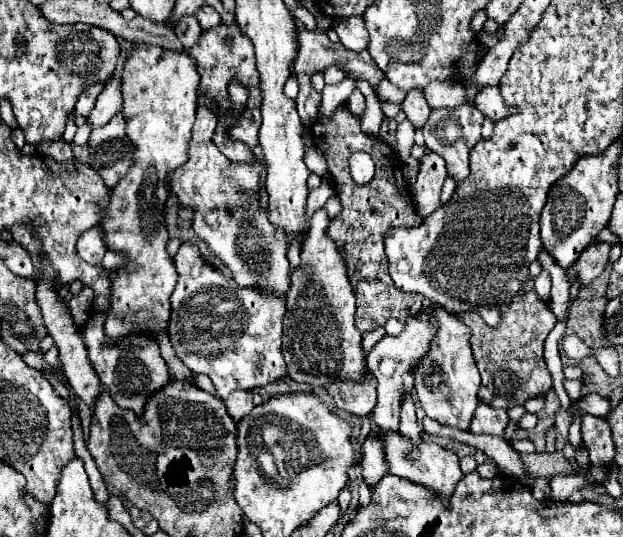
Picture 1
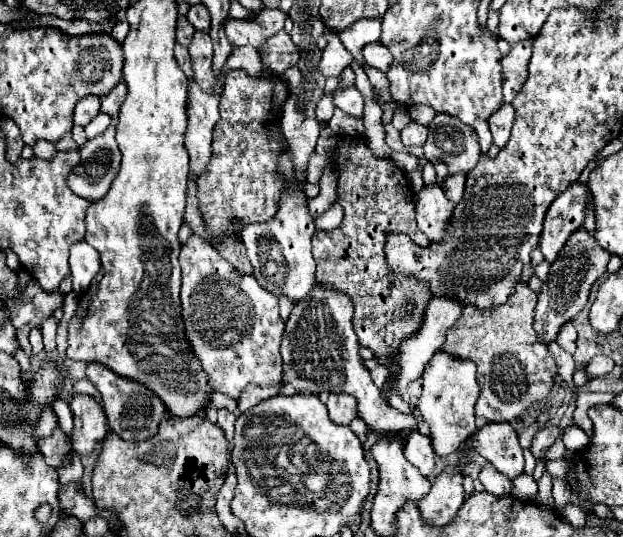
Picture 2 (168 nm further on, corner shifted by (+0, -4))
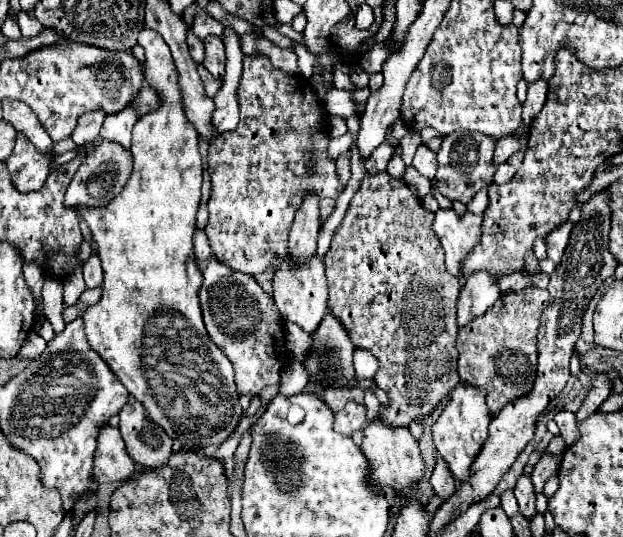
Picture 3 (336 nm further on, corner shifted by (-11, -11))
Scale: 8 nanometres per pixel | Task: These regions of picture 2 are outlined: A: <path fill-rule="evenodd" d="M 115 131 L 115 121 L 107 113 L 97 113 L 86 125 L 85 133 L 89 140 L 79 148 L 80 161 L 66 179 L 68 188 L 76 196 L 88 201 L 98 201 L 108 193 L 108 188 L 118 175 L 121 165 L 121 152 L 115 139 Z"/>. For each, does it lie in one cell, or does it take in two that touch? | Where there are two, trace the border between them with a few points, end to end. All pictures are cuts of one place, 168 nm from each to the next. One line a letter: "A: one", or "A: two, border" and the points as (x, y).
A: two, border (114, 123), (101, 132), (89, 139)

